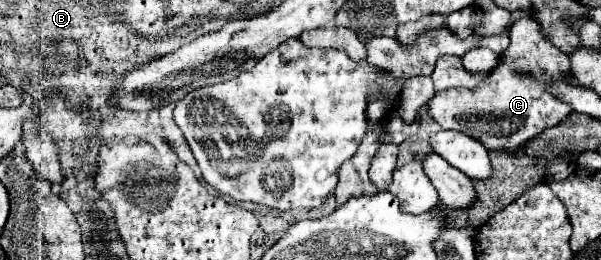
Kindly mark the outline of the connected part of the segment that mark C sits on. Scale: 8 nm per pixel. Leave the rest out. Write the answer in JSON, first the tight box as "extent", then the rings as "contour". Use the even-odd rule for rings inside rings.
{"extent":[426,17,574,151],"contour":[[[524,17],[514,23],[510,31],[510,47],[502,53],[502,59],[486,79],[486,85],[474,89],[452,87],[450,91],[434,93],[434,97],[426,103],[428,117],[442,125],[442,129],[462,131],[478,139],[488,149],[506,147],[508,151],[514,151],[544,129],[558,125],[562,119],[574,113],[568,103],[546,91],[546,85],[552,83],[570,83],[568,75],[570,57],[558,51],[546,37],[542,37],[542,33],[538,33],[538,23],[534,23],[534,19]]]}

